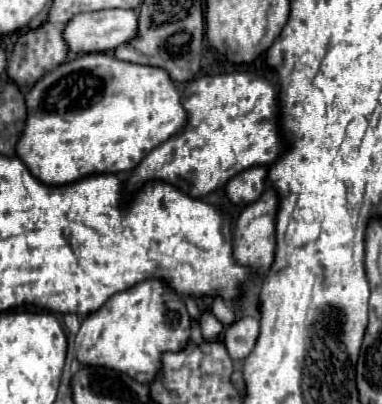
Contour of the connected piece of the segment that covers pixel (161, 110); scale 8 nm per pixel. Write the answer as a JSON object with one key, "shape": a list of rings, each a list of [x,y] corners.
{"shape":[[[80,54],[80,58],[54,68],[26,94],[26,104],[28,122],[16,154],[44,184],[72,184],[90,172],[130,172],[150,150],[178,134],[188,120],[180,92],[166,70],[114,60],[106,54]]]}

